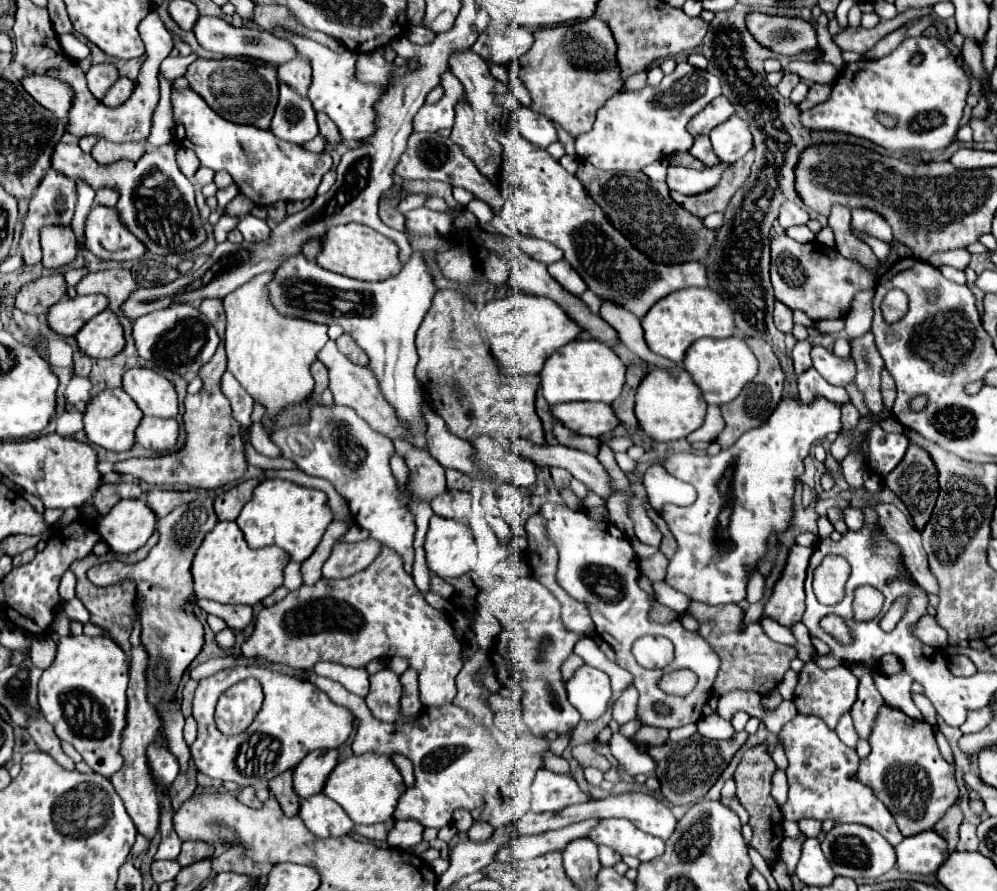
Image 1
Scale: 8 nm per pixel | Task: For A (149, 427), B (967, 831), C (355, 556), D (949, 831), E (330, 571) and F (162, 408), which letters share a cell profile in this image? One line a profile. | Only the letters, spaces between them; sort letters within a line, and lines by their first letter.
A
B
C E
D
F

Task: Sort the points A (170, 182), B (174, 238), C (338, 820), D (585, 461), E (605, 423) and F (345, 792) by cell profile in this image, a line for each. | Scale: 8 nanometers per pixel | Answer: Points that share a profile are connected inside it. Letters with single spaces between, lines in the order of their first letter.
A B
C
D
E
F

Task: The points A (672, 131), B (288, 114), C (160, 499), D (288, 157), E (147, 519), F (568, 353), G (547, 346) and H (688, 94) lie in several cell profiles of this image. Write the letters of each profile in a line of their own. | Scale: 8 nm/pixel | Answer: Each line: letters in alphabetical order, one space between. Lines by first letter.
A H
B
C
D
E
F
G

